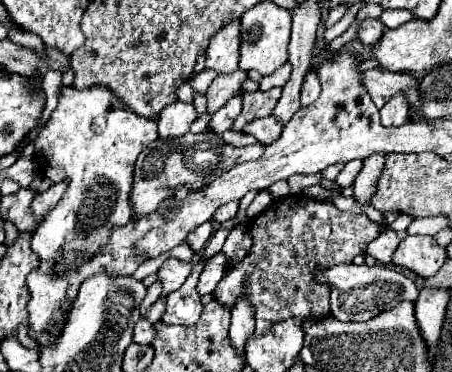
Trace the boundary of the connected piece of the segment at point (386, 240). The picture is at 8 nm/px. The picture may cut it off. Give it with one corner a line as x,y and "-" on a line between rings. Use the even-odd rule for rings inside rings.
382,231
370,245
368,245
368,255
372,255
376,261
380,261
382,265
388,265
392,259
392,253
396,251
396,247
400,245
400,241
406,237
406,231

